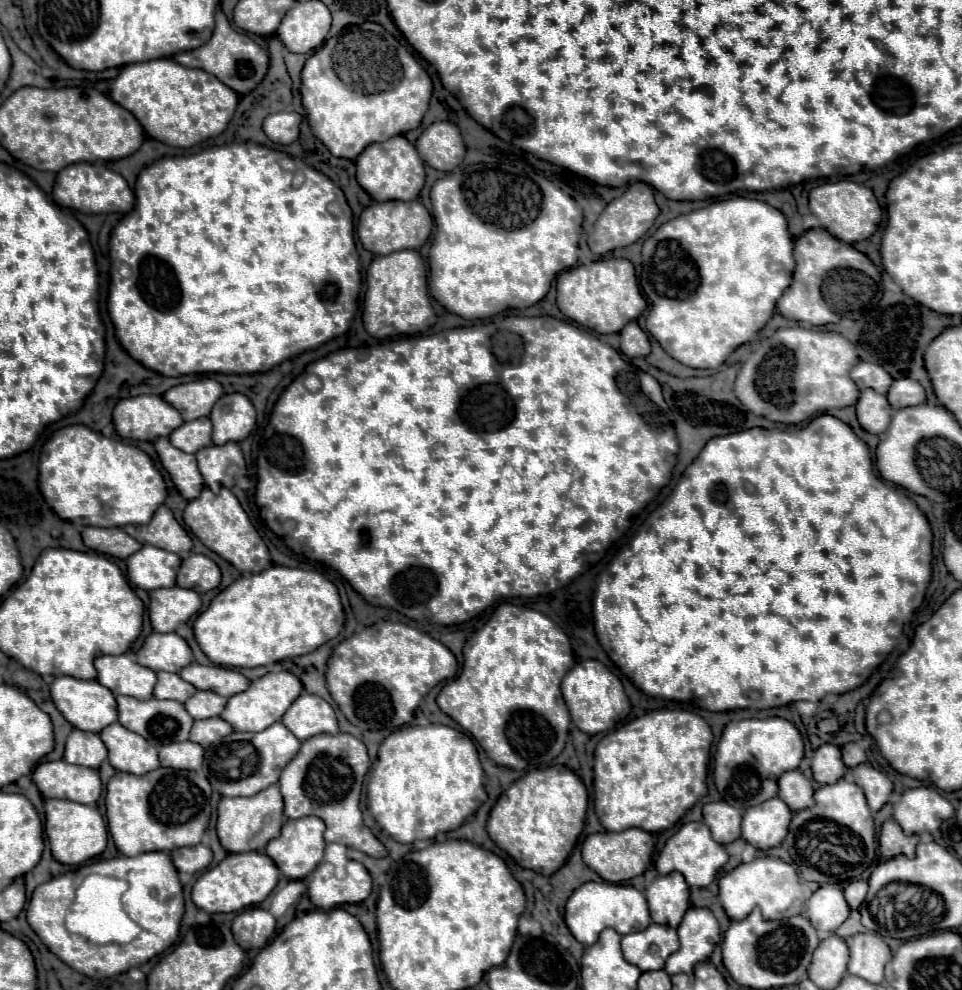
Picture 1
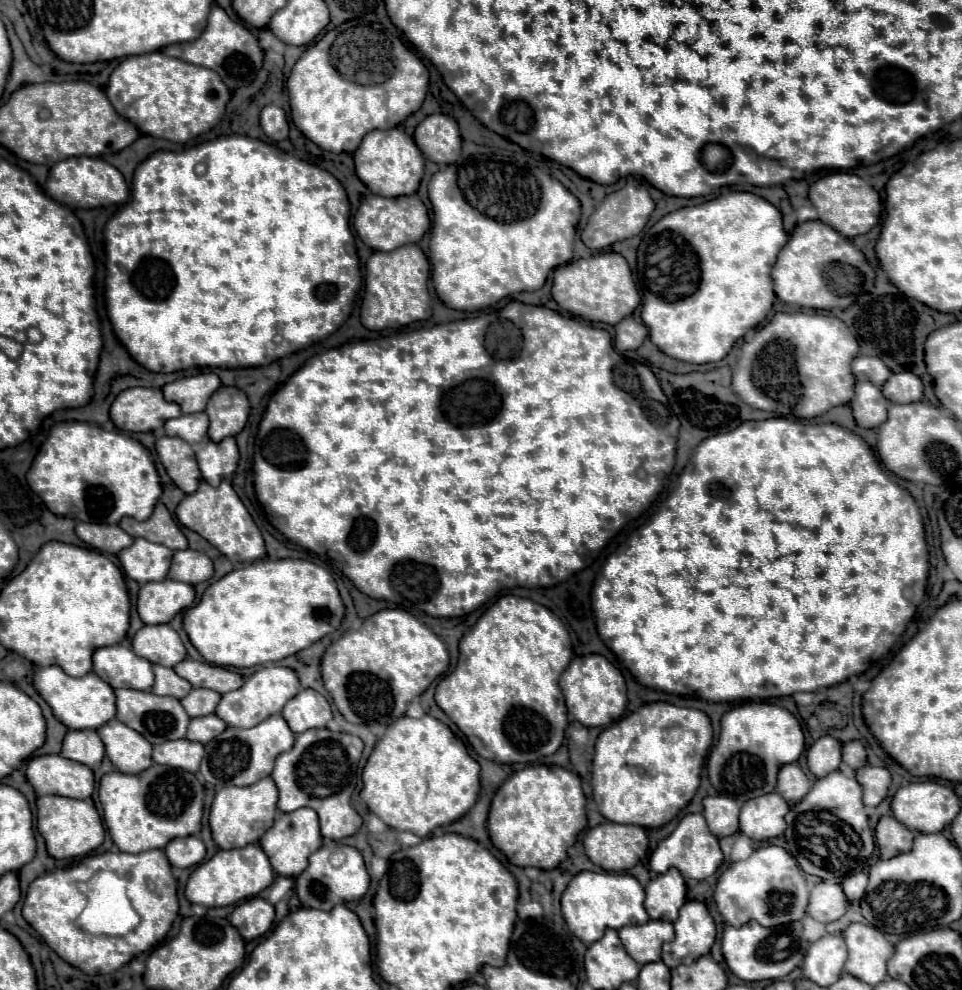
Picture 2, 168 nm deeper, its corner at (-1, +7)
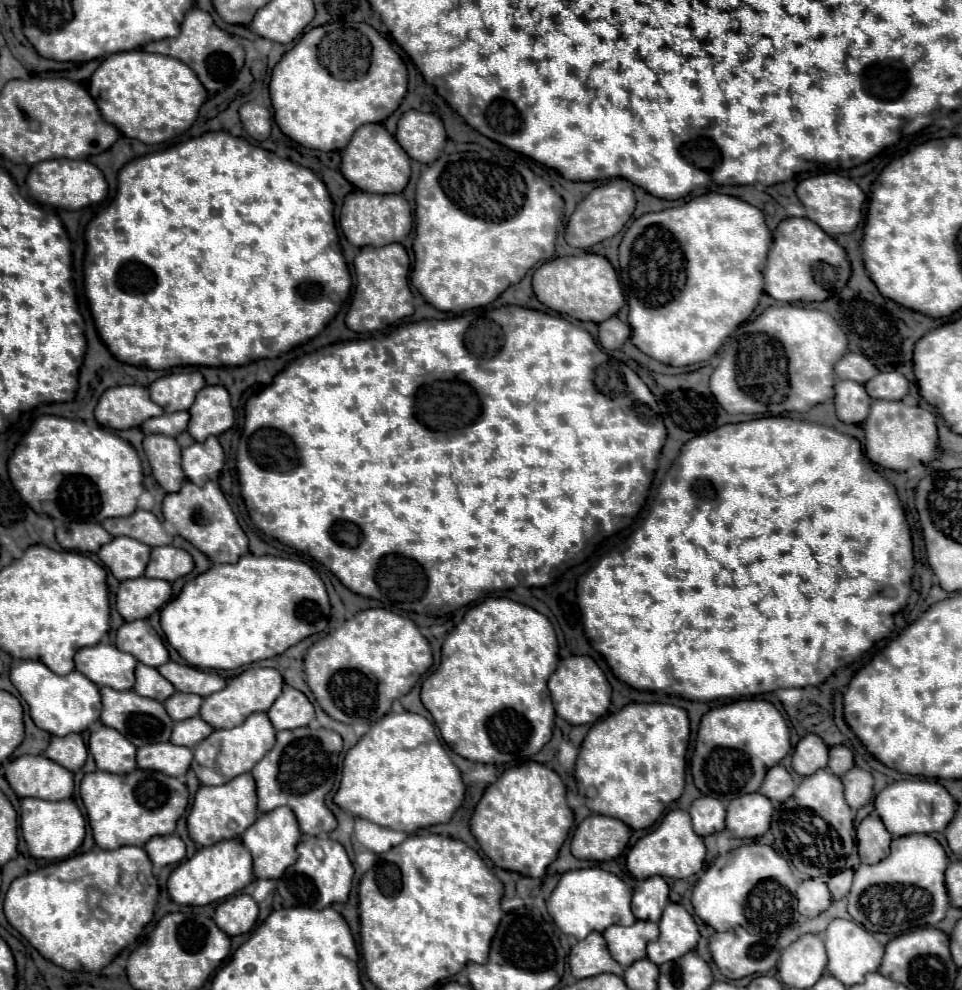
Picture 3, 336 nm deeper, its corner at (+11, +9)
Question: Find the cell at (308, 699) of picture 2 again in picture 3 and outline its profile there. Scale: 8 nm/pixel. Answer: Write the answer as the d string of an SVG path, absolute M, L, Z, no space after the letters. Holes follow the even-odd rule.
M285 687L281 697L267 711L267 717L277 731L283 731L309 725L309 721L315 719L315 709L301 691Z

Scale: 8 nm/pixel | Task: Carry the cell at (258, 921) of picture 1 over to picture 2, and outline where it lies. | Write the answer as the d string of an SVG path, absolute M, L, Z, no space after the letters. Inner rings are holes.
M251 897L243 901L241 905L235 907L235 911L229 917L231 925L241 933L245 941L265 935L271 929L273 919L275 919L275 907L261 897Z

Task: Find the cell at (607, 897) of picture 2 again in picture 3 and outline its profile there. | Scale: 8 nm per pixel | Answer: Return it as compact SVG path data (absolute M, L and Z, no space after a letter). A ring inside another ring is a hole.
M599 867L563 873L551 897L547 899L547 911L553 917L555 925L565 935L573 935L575 939L585 939L591 931L603 933L605 927L611 927L613 923L635 923L635 915L631 913L629 887L617 875L607 873Z

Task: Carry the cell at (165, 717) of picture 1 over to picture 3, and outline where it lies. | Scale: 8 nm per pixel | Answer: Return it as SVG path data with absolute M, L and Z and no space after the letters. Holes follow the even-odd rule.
M101 687L99 691L101 691L101 701L103 701L103 713L101 713L103 725L121 731L121 735L125 735L125 739L129 739L135 747L169 741L173 721L167 715L163 703L149 699L149 697L141 697L131 689L129 691L115 691L111 687Z

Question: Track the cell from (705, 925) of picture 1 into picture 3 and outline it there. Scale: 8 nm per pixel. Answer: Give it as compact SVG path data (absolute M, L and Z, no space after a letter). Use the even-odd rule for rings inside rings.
M669 903L669 907L665 907L659 921L659 931L659 939L651 941L647 947L647 957L655 965L679 959L687 951L695 949L699 941L699 931L693 917L677 903Z

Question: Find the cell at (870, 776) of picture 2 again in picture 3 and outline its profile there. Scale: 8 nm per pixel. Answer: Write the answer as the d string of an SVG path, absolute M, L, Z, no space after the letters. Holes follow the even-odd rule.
M853 767L851 771L847 771L843 777L843 785L845 799L853 809L861 809L873 799L873 775L865 769Z

